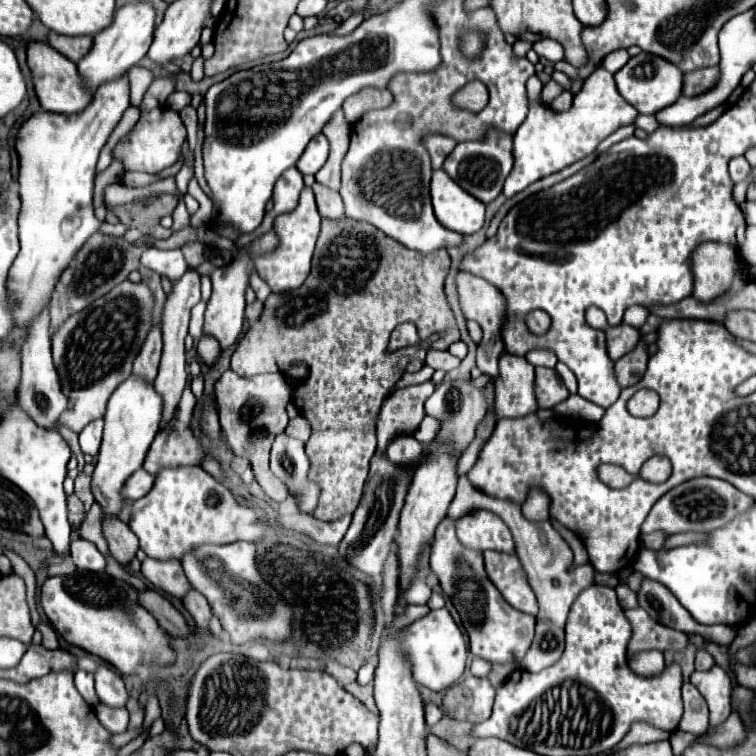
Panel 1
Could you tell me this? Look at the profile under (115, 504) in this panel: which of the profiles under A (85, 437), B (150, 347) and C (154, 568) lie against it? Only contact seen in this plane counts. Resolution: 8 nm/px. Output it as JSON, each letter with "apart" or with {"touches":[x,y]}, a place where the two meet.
{"A":{"touches":[101,438]},"B":{"touches":[142,378]},"C":"apart"}

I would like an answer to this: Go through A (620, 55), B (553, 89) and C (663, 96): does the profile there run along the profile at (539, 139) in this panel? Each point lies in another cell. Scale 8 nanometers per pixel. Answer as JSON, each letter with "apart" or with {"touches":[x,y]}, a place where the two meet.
{"A":{"touches":[607,70]},"B":{"touches":[538,97]},"C":{"touches":[623,96]}}

